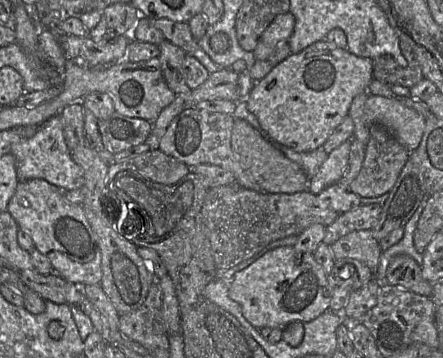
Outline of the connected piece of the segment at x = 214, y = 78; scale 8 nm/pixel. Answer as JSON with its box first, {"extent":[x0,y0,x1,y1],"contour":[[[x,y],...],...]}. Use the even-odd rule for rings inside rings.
{"extent":[189,68,240,106],"contour":[[[224,68],[209,75],[198,88],[191,91],[189,106],[205,100],[222,99],[233,102],[240,100],[239,74]]]}

